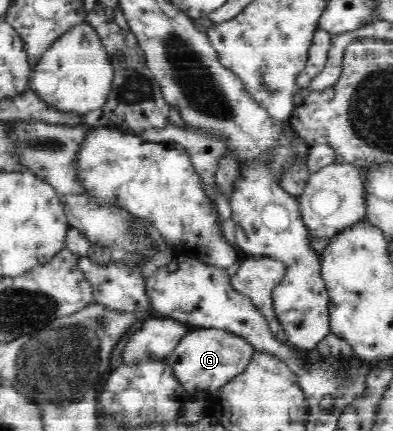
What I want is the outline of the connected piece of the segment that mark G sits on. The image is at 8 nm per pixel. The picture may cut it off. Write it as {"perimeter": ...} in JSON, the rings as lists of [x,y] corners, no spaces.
{"perimeter":[[[192,328],[185,335],[174,352],[169,353],[169,361],[175,369],[177,378],[191,393],[199,391],[214,391],[236,377],[250,363],[254,353],[245,339],[235,336],[226,330]]]}

